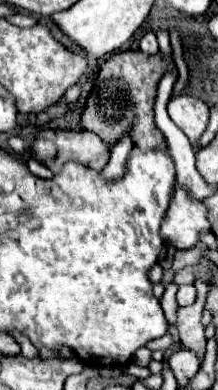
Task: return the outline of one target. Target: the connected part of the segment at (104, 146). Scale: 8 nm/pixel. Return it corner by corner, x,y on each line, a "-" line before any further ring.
48,131
58,143
58,155
52,159
52,171
58,173
64,163
80,161
92,169
104,169
110,161
110,145
92,131

